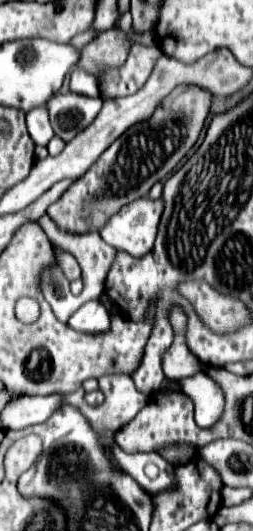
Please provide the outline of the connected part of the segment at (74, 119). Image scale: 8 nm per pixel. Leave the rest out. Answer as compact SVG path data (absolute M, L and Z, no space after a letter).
M74 92L54 94L46 102L54 134L64 142L70 142L78 132L88 128L92 120L98 116L100 108L102 108L100 98L88 98Z

